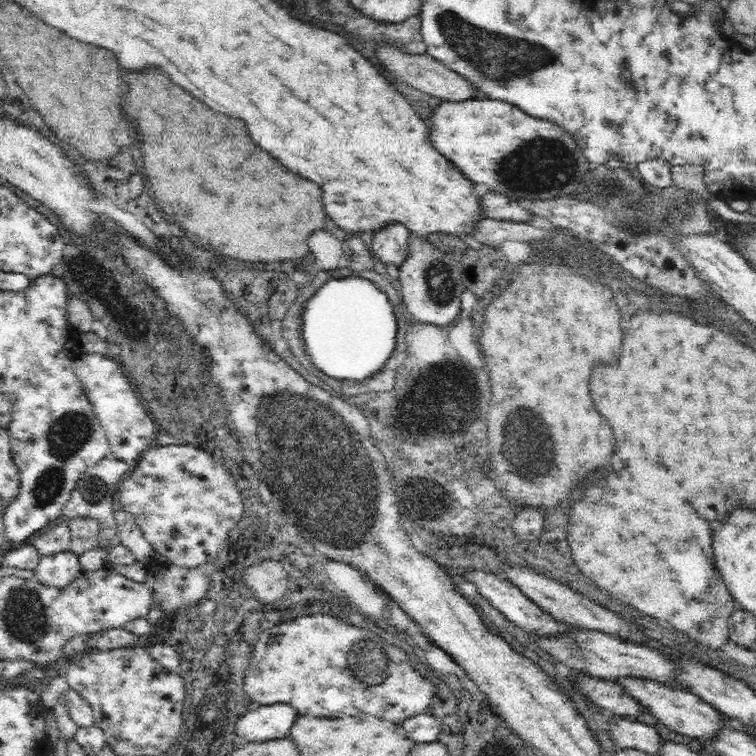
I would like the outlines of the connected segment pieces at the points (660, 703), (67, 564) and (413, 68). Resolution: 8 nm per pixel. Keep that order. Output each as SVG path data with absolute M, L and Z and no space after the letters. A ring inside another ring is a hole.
M635 676L618 677L615 681L642 709L651 713L660 724L664 724L674 732L705 740L718 727L726 725L722 722L720 712L713 706L710 706L710 704L704 702L704 699L698 698L690 691L677 688L671 682Z
M72 552L56 554L56 556L40 557L34 570L35 580L48 588L67 590L74 584L81 573L78 555Z
M388 46L379 48L377 56L390 70L396 72L398 78L402 78L402 80L410 82L414 88L420 88L422 92L428 92L428 94L438 96L442 100L448 100L448 102L466 102L466 100L474 100L476 96L478 98L483 97L479 88L470 82L468 78L449 69L442 61L432 56L406 54L405 52L400 52L397 48L390 48Z

